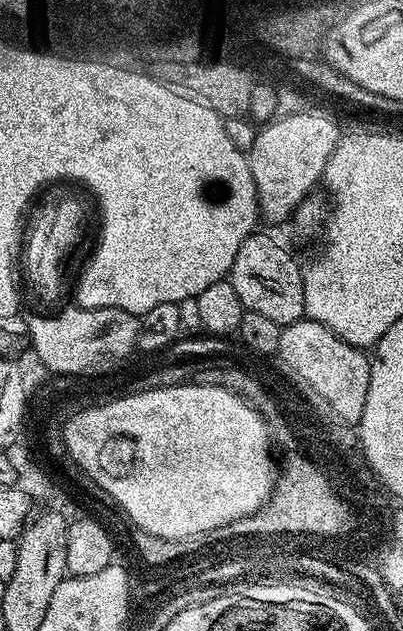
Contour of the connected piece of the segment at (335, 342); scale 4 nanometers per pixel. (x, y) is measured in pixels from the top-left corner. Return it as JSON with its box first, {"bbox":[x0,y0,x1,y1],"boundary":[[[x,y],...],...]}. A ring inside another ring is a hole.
{"bbox":[279,317,370,419],"boundary":[[[307,317],[300,319],[297,323],[291,323],[289,327],[281,330],[279,350],[283,351],[284,358],[292,368],[296,368],[296,371],[308,379],[312,386],[319,388],[320,392],[324,392],[324,395],[336,404],[340,415],[347,416],[348,419],[356,419],[356,416],[360,414],[360,408],[366,407],[366,391],[370,389],[369,356],[361,348],[350,345],[334,333],[330,333],[326,325]]]}

